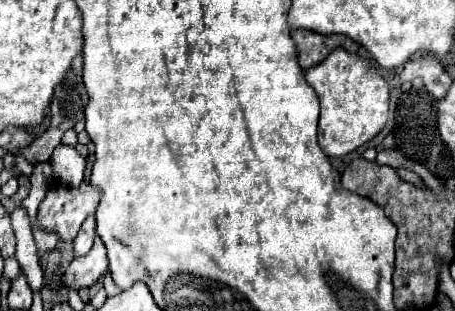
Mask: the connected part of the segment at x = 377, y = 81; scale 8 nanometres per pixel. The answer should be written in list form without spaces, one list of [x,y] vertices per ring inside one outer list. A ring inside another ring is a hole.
[[[337,49],[327,55],[317,67],[305,71],[307,83],[315,89],[321,101],[319,115],[319,145],[329,157],[345,157],[357,147],[371,141],[387,123],[389,89],[379,71],[369,59]]]

